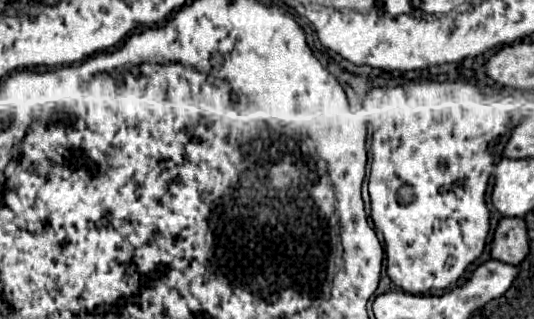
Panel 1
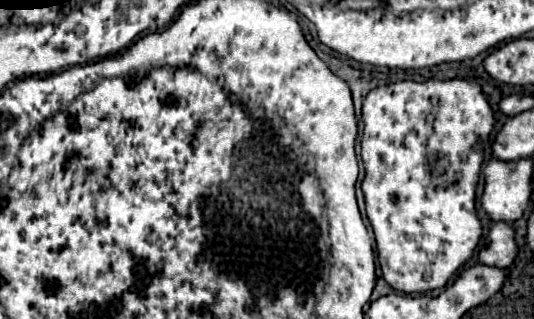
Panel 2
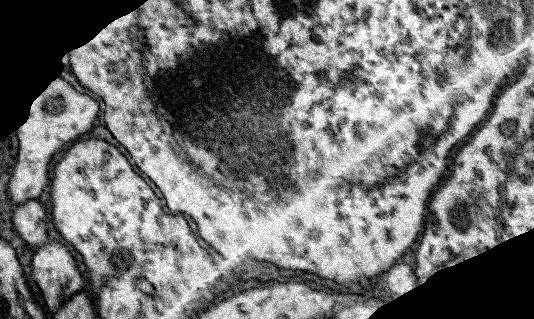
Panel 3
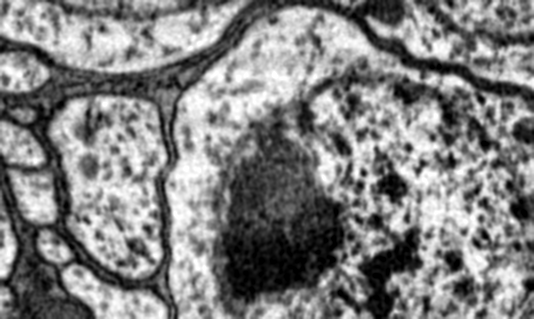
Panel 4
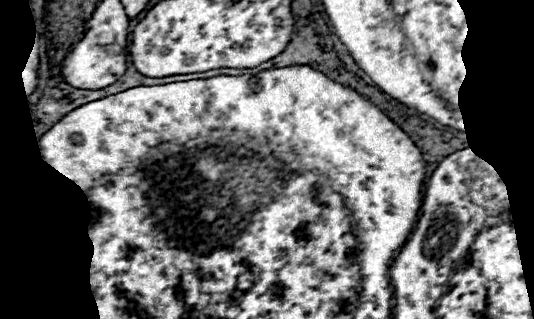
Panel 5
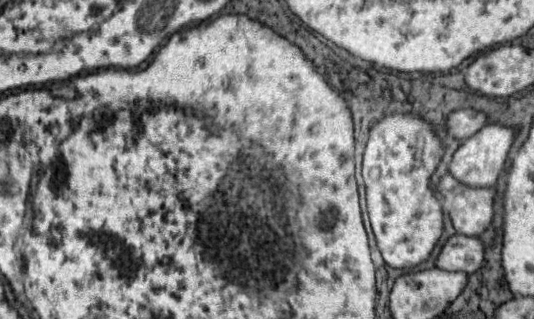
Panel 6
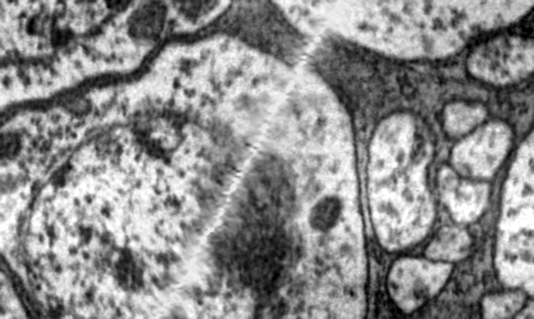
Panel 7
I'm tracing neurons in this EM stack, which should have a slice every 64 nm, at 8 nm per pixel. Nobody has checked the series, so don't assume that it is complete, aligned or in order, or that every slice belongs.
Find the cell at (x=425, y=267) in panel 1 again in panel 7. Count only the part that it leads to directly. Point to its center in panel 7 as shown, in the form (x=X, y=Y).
(x=403, y=211)

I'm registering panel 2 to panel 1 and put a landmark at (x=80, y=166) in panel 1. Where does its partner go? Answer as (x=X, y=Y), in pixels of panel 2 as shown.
(x=77, y=168)

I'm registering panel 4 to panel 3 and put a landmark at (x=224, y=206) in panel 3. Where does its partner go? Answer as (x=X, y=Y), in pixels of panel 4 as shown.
(x=208, y=147)

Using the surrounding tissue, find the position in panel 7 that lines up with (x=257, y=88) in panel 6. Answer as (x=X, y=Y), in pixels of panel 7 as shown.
(x=248, y=89)

